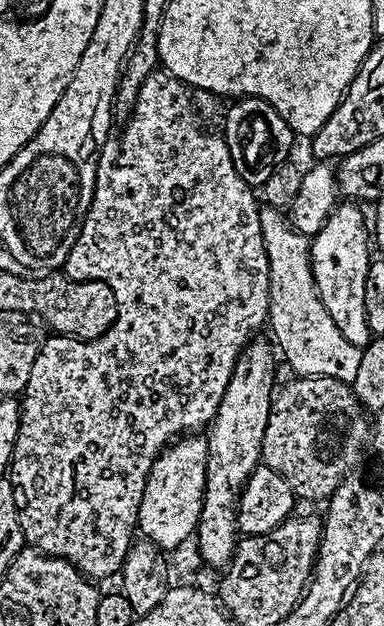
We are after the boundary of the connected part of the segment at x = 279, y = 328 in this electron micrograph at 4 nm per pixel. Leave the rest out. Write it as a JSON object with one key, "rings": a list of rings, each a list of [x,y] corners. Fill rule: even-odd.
{"rings":[[[264,204],[259,210],[259,218],[269,259],[271,302],[267,316],[269,329],[271,325],[270,336],[278,352],[281,357],[283,352],[284,359],[296,369],[296,374],[305,377],[332,377],[353,383],[357,379],[357,367],[361,367],[361,349],[349,343],[341,331],[337,331],[337,323],[329,319],[329,311],[325,311],[321,303],[311,274],[313,250],[307,246],[310,245],[309,238],[292,227],[282,209]]]}

